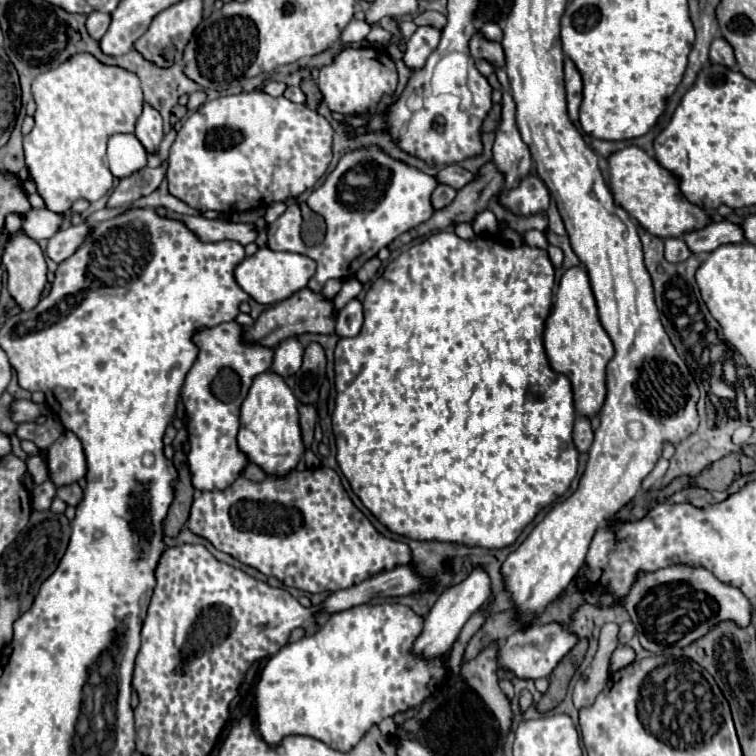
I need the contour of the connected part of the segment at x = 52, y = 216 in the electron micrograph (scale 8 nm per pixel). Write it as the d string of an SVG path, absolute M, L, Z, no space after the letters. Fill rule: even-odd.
M31 209L23 217L21 227L25 235L29 235L33 241L45 241L45 239L51 239L55 231L59 231L61 219L63 217L59 213L53 213L49 209Z

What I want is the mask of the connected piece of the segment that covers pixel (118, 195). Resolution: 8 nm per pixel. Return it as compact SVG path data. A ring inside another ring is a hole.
M163 161L157 169L145 167L137 173L133 173L131 177L121 179L119 185L111 193L107 207L121 207L121 205L133 203L133 201L153 193L161 185L161 179L165 177L165 167L167 167L167 161Z

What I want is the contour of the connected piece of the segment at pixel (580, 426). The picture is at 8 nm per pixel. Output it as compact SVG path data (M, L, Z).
M577 417L573 427L573 443L579 453L587 453L593 443L593 429L589 425L587 417Z

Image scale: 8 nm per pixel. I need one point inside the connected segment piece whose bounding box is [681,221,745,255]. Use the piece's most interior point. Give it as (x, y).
(705, 240)

